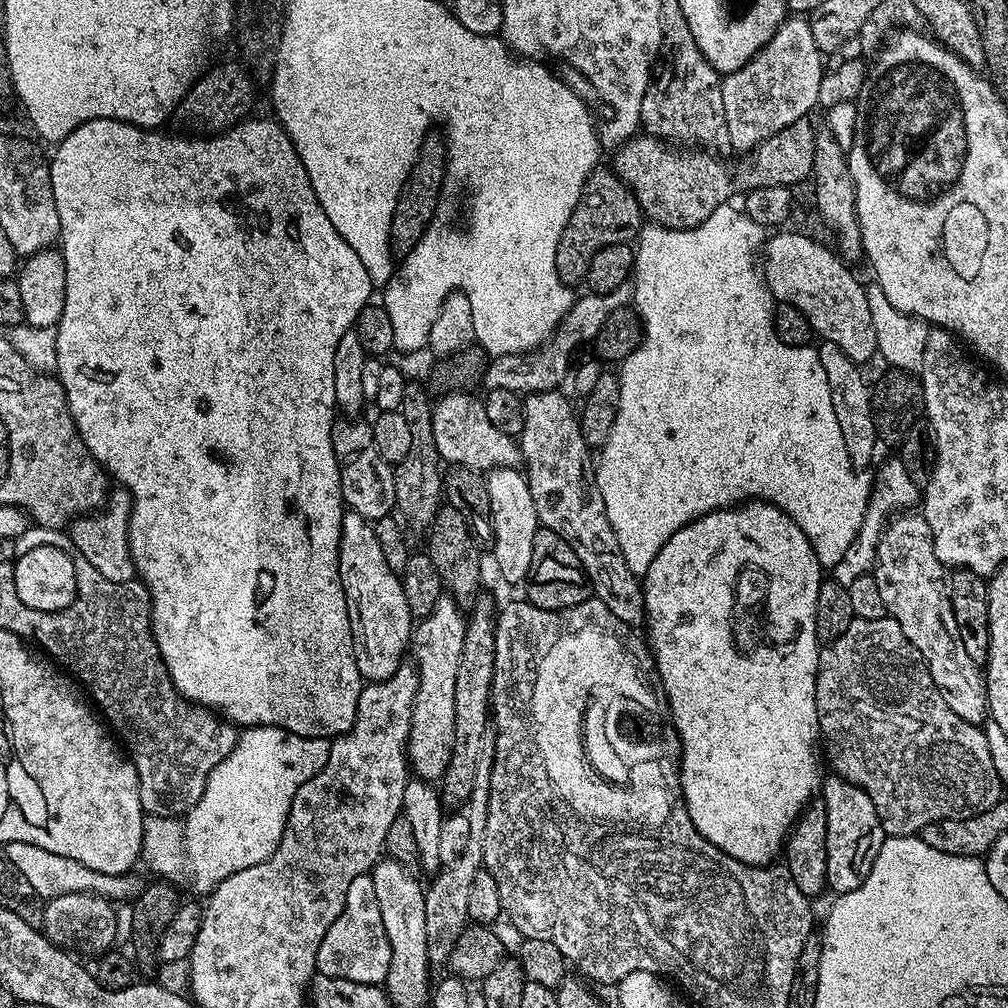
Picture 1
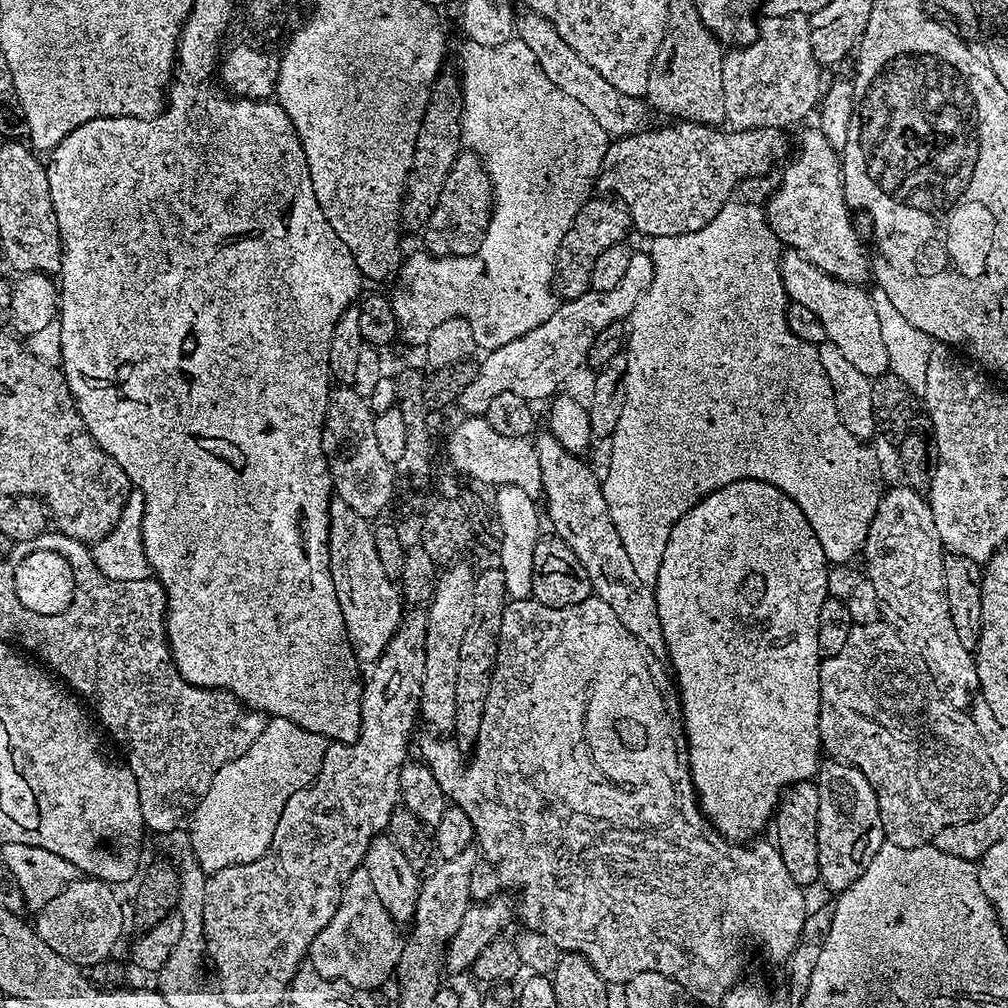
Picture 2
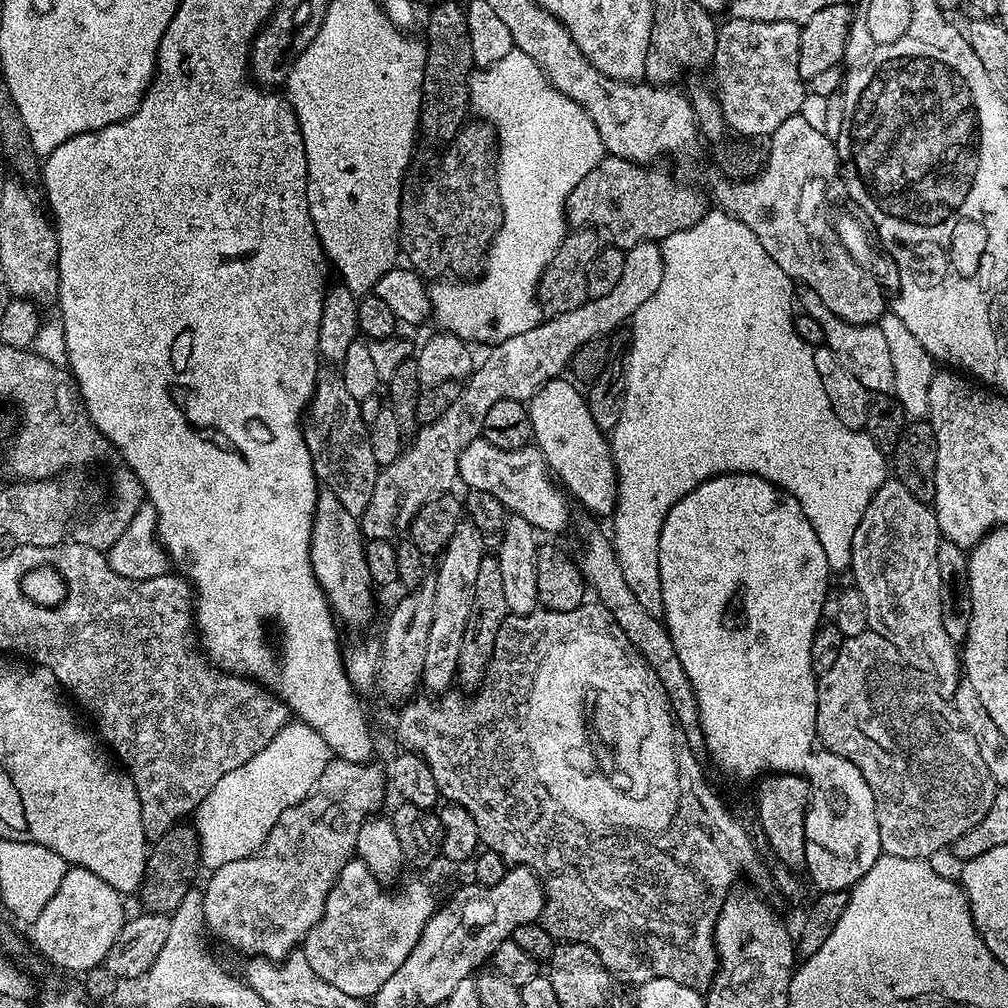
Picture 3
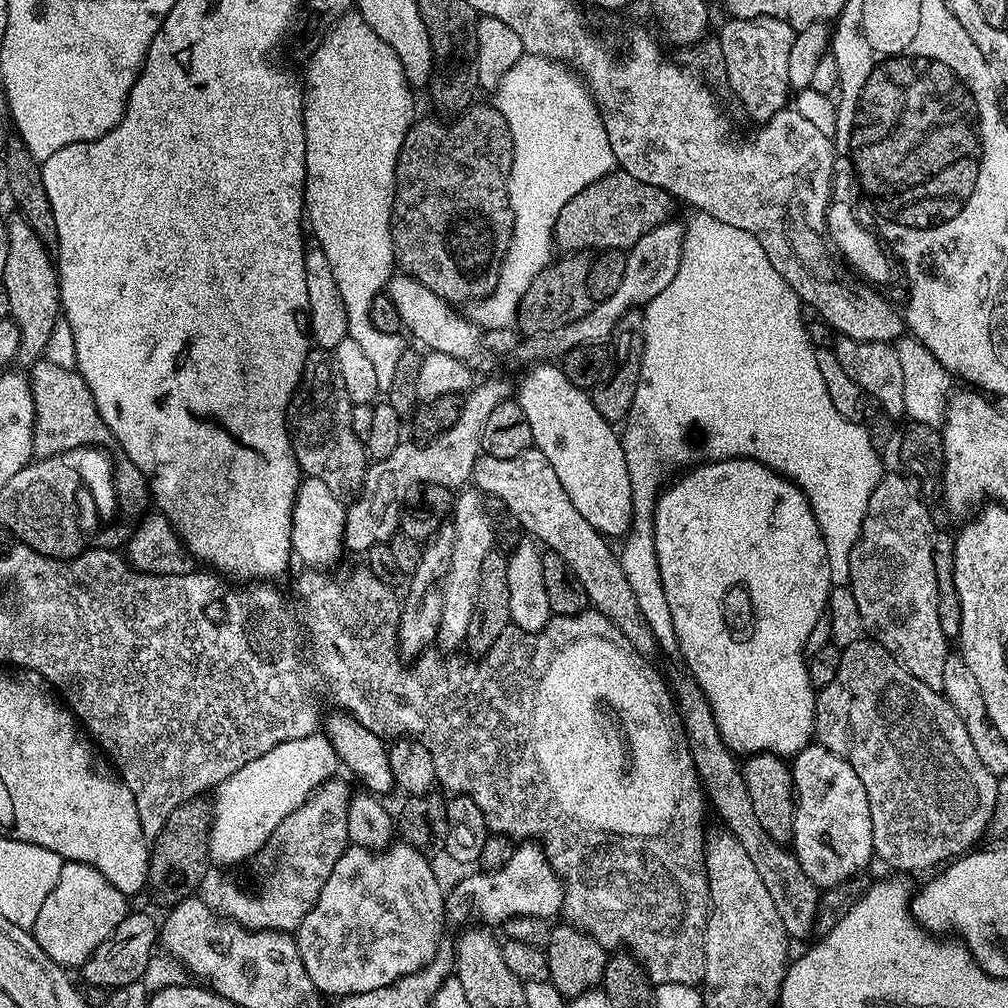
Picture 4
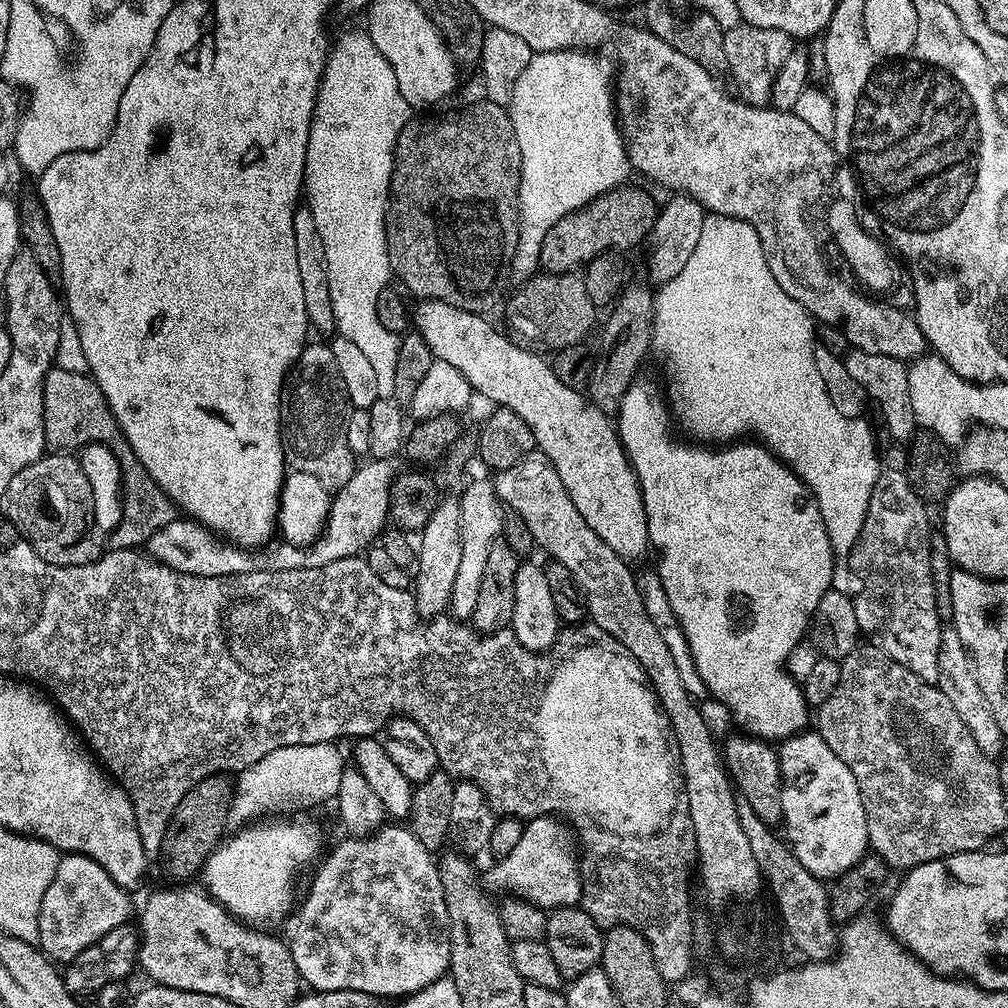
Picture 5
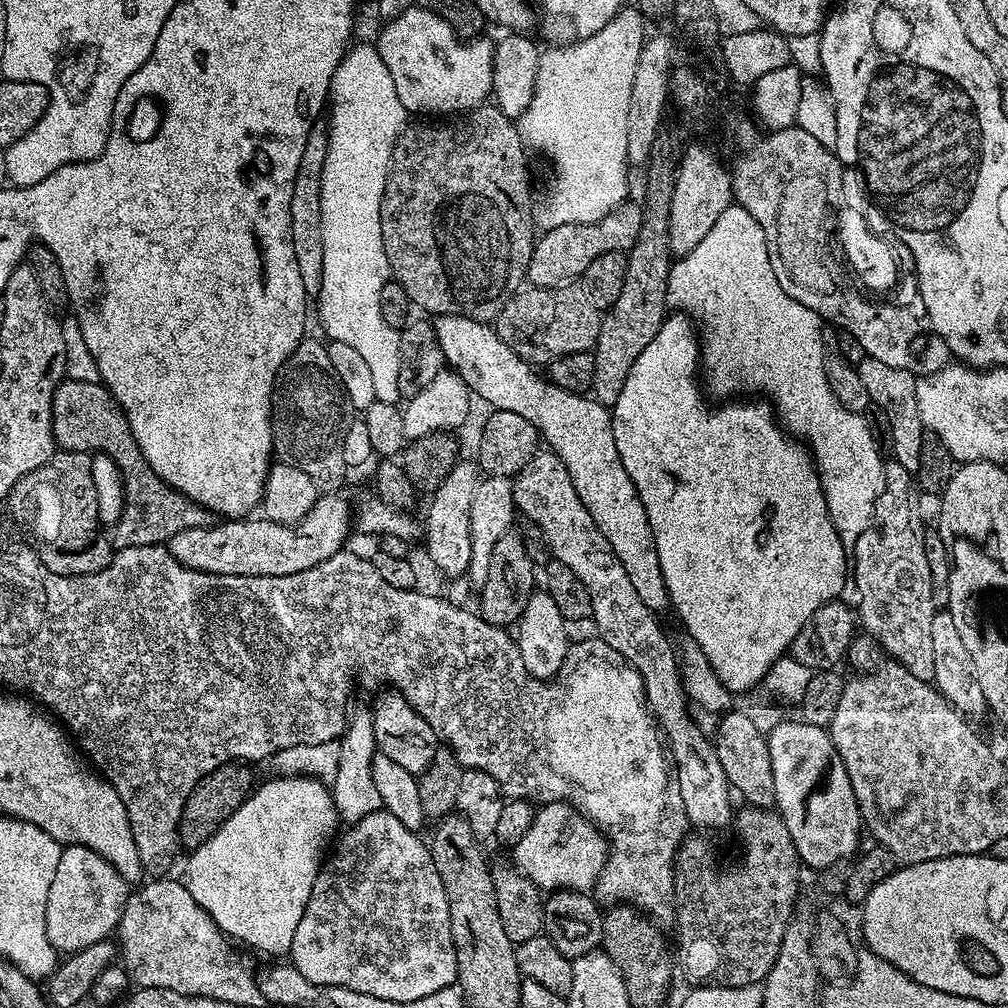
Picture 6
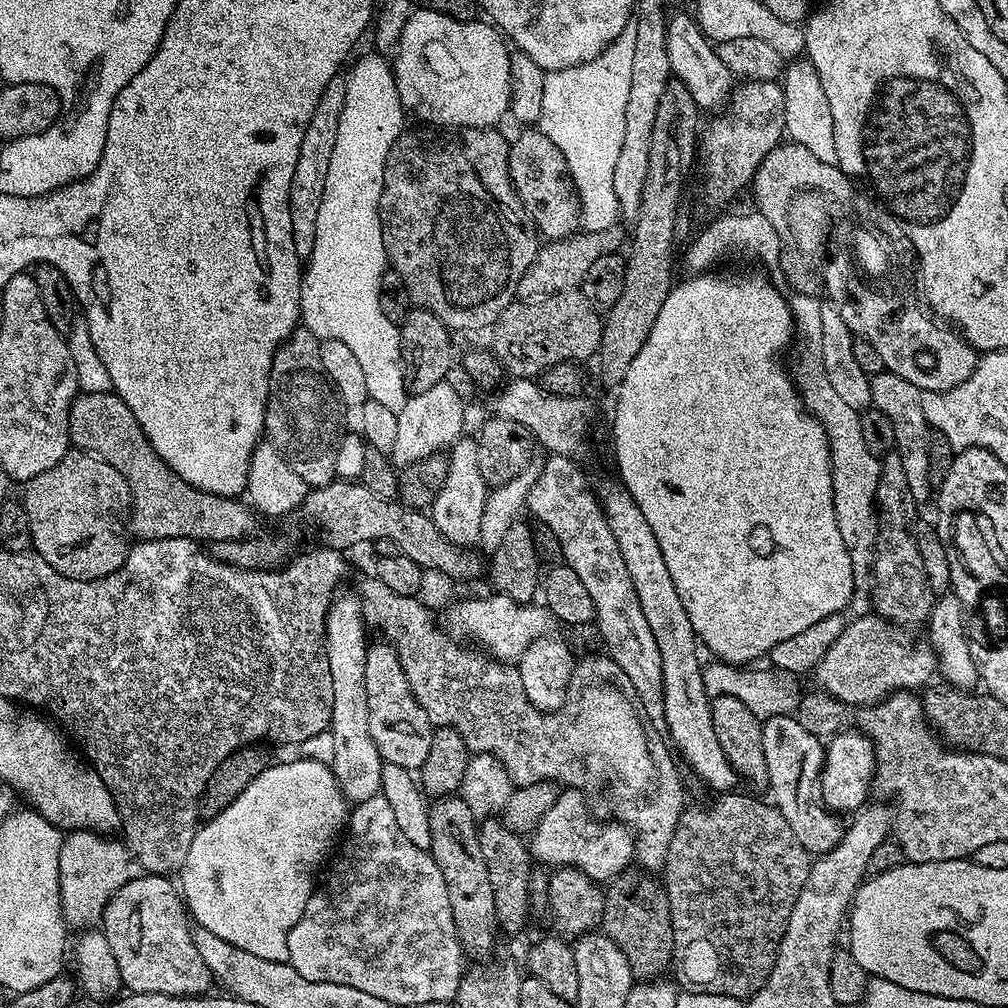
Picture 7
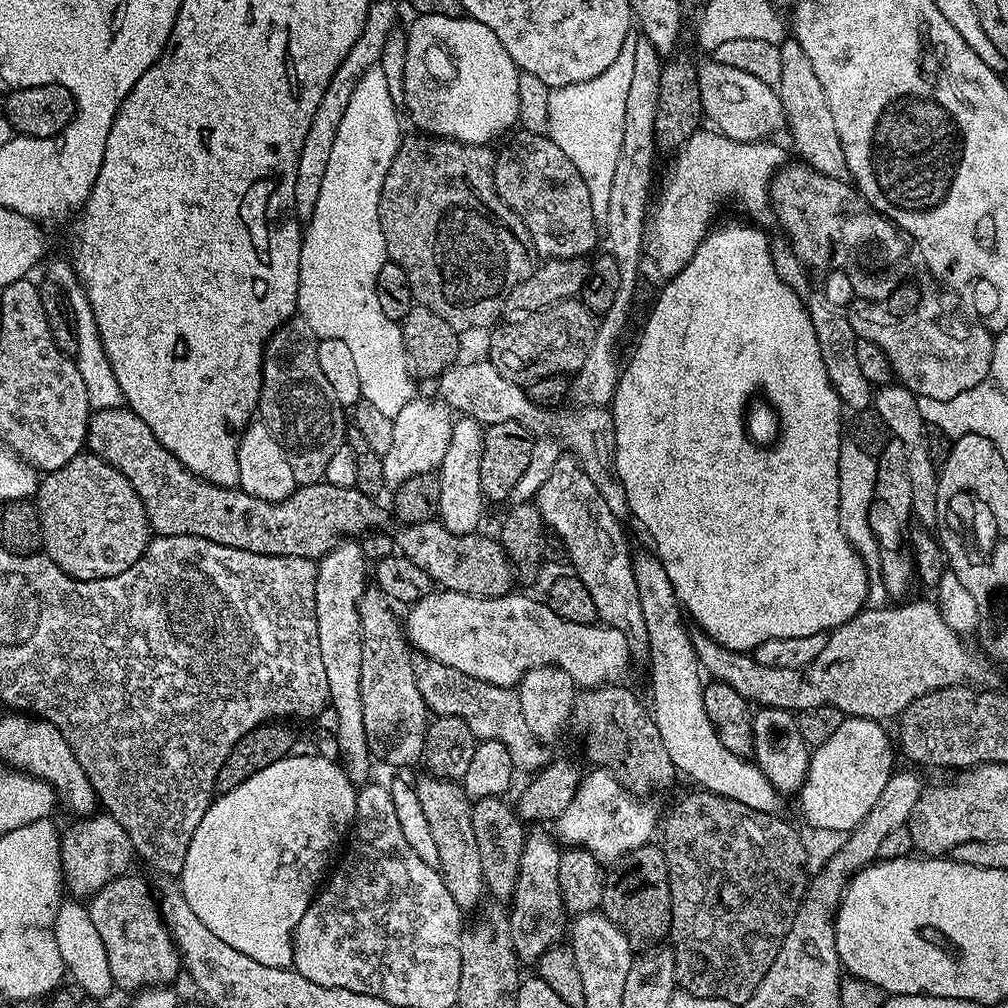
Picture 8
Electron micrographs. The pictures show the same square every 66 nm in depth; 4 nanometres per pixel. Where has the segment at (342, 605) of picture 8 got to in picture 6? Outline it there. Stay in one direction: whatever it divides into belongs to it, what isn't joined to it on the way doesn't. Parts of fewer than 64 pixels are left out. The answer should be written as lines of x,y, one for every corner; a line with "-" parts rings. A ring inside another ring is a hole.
366,707
347,717
344,734
338,741
338,772
334,774
330,791
336,807
336,815
341,821
355,822
366,818
366,814
374,814
383,809
382,797
378,794
378,786
374,786
372,758
377,755
372,713

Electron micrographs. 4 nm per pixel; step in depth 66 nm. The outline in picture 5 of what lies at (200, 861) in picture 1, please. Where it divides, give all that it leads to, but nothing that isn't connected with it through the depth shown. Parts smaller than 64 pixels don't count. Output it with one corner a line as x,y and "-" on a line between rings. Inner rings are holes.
335,743
282,746
282,750
273,750
266,754
266,758
258,758
254,766
245,768
235,777
232,805
228,814
229,825
251,825
275,813
272,812
275,808
291,800
309,800
312,804
331,801
342,786
342,774
346,767
344,756
336,747

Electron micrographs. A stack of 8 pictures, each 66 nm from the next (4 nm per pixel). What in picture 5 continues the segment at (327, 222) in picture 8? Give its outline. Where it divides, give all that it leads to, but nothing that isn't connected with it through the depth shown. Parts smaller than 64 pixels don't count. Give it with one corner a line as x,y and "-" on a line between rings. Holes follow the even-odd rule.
367,31
348,32
337,44
335,41
328,53
328,61
324,64
316,105
312,111
303,191
306,193
306,206
314,214
318,234
322,234
322,246
326,246
330,302
334,306
336,332
356,343
363,356
372,363
378,381
378,394
382,400
390,400
394,394
394,365
398,362
400,336
386,330
386,326
378,322
376,290
368,292
368,288
360,288
364,286
364,282
360,280
358,252
352,252
352,186
362,186
362,176
366,172
368,176
374,176
378,184
388,189
392,187
392,180
396,180
392,174
392,156
396,152
398,134
409,119
410,109
406,98
402,98
402,90
398,90
398,78
394,78
390,62
382,58
382,50
374,46

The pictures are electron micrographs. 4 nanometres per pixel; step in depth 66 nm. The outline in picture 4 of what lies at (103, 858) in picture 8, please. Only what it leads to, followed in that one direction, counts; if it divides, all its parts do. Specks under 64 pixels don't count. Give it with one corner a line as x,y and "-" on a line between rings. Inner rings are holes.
64,862
60,866
58,882
54,890
50,890
46,902
42,902
42,910
38,910
38,918
30,931
38,946
42,946
42,950
46,950
46,954
50,954
54,962
61,964
65,970
79,969
100,946
108,941
113,930
125,920
130,911
128,904
130,904
129,897
123,896
114,885
106,882
106,878
102,878
102,874
89,864

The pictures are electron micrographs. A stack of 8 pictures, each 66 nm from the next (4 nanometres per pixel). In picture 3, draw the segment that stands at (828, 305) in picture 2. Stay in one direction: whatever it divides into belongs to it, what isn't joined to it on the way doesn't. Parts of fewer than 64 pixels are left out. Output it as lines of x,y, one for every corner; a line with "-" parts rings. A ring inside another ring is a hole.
807,290
799,293
798,300
804,303
803,311
813,316
822,324
825,331
825,345
831,348
832,353
858,378
862,386
869,393
891,393
895,389
894,384
894,362
890,359
890,349
886,343
886,338
882,335
882,330
876,324
851,324
845,320
839,320
830,309
818,298
818,294

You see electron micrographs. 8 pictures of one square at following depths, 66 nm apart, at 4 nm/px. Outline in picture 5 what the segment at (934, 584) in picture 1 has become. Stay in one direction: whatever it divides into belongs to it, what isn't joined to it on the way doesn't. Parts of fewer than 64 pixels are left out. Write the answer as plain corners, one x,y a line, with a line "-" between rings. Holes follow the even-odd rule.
885,467
874,482
874,494
870,494
870,506
866,510
866,522
862,522
862,534
854,542
854,550
846,564
852,567
860,579
860,589
854,592
858,626
873,645
881,648
888,657
910,670
922,682
935,685
938,678
938,646
942,621
936,609
934,578
930,566
930,527
925,501
915,492
908,481
907,471

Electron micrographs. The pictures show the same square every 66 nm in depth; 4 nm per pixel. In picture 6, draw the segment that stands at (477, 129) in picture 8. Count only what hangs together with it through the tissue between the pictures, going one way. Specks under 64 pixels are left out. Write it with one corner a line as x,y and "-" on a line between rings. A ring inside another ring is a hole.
413,6
389,19
384,24
380,37
374,40
374,46
386,62
386,70
390,70
390,79
394,81
394,90
398,90
398,102
402,102
405,113
425,112
428,118
448,118
453,114
463,114
468,104
476,104
476,100
488,92
488,83
492,80
493,41
484,38
461,39
453,28
438,14
430,14
430,10

